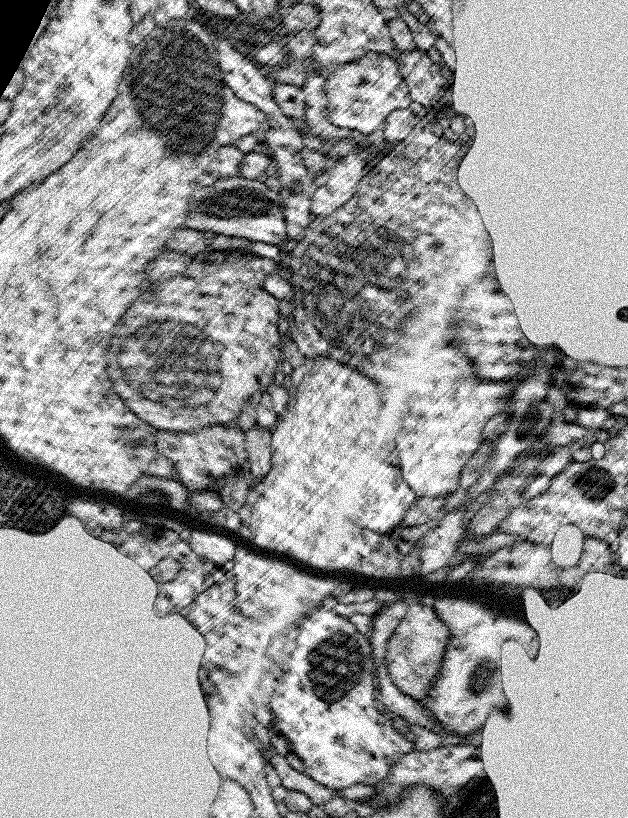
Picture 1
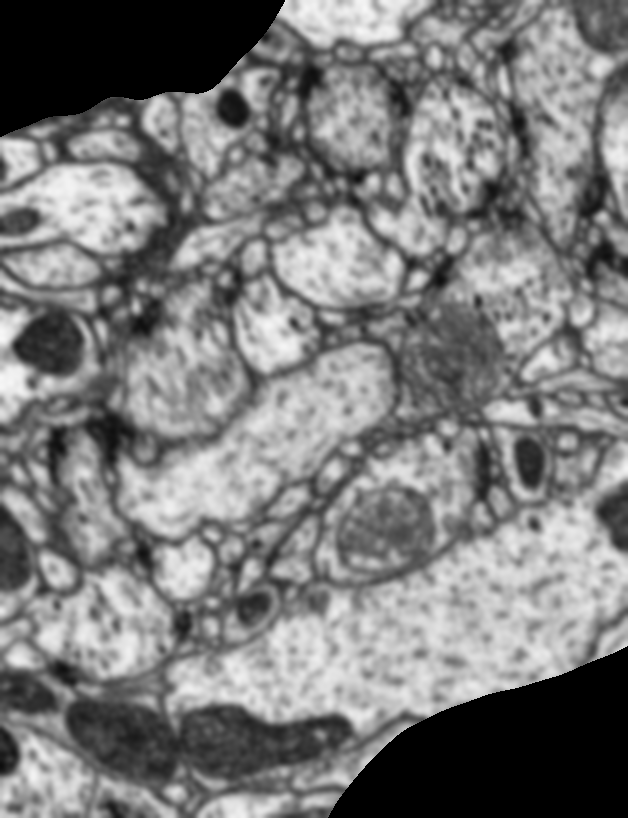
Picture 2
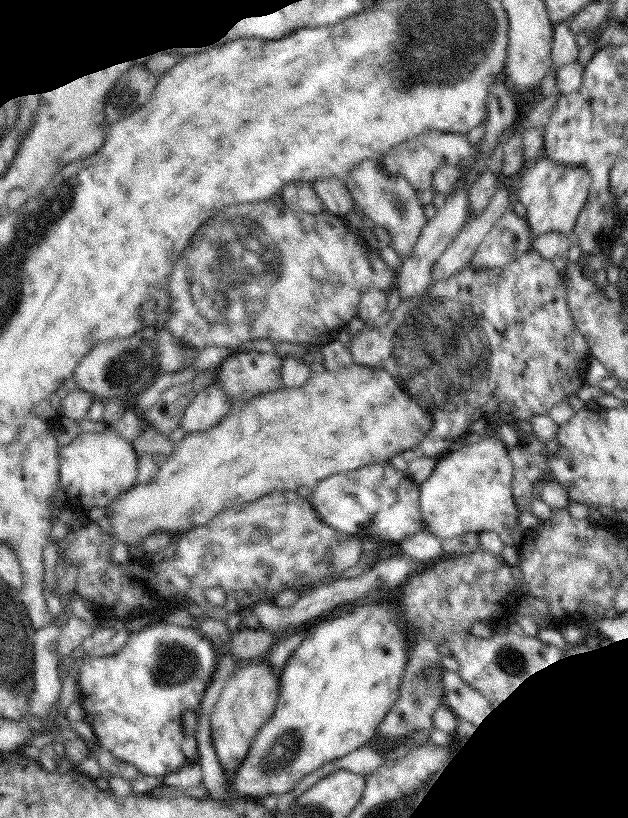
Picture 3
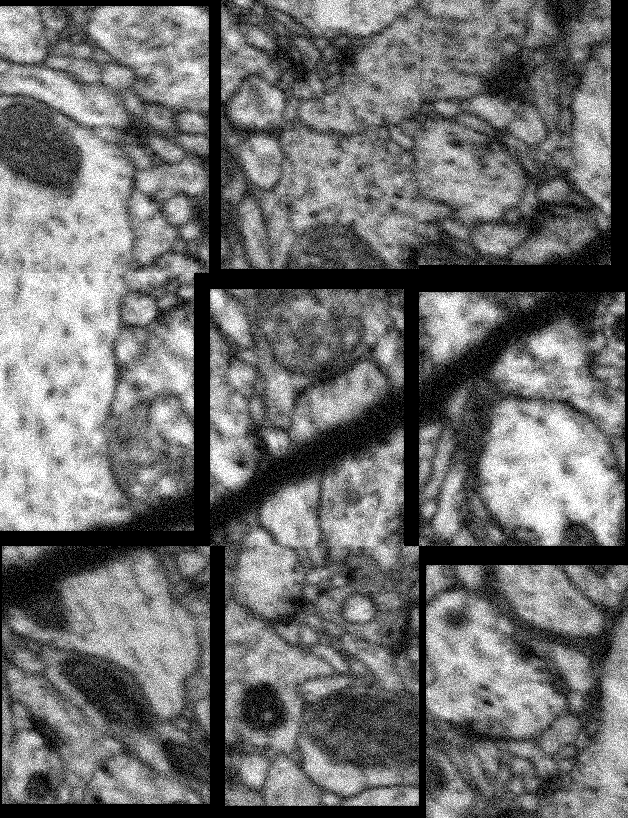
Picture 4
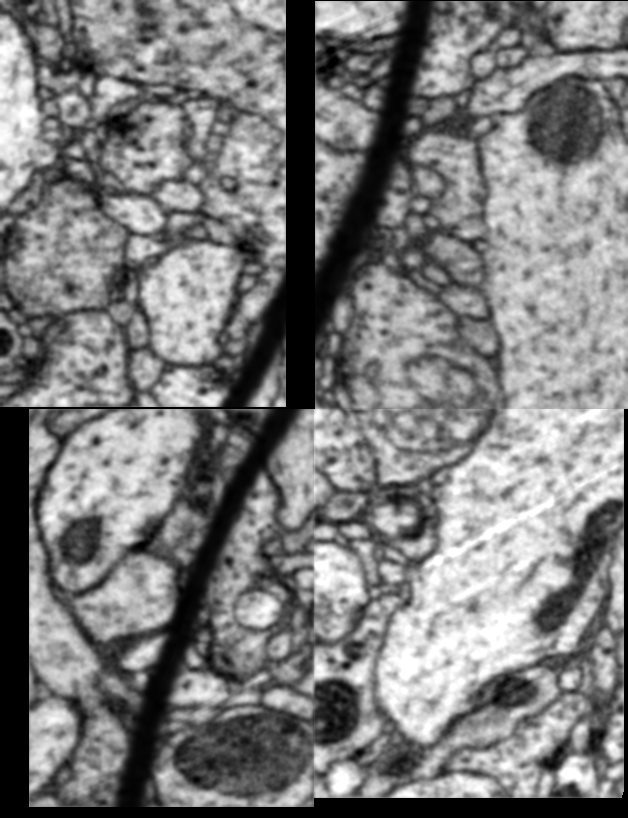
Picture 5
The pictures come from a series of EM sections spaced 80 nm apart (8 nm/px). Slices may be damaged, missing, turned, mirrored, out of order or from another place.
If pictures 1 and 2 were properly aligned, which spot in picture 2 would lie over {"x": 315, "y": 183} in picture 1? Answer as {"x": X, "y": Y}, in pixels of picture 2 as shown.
{"x": 539, "y": 390}

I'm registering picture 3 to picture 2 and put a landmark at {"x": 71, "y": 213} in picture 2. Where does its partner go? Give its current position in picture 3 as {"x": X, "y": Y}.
{"x": 312, "y": 713}

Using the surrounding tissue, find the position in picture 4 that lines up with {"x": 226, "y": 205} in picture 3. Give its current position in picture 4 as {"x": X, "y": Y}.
{"x": 108, "y": 424}

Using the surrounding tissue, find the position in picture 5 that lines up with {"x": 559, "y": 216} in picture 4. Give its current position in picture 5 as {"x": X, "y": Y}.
{"x": 72, "y": 190}

